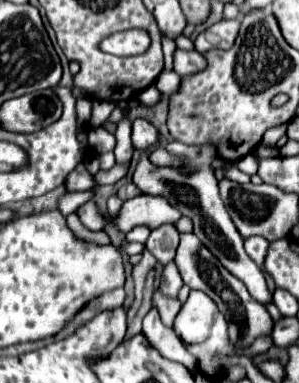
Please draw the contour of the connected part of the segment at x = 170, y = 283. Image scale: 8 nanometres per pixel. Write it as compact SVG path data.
M175 262L165 264L163 274L161 274L161 286L159 286L159 290L161 290L163 294L177 296L177 292L179 292L181 286L183 286L183 280L181 280L181 276L179 276L179 270L177 270Z

